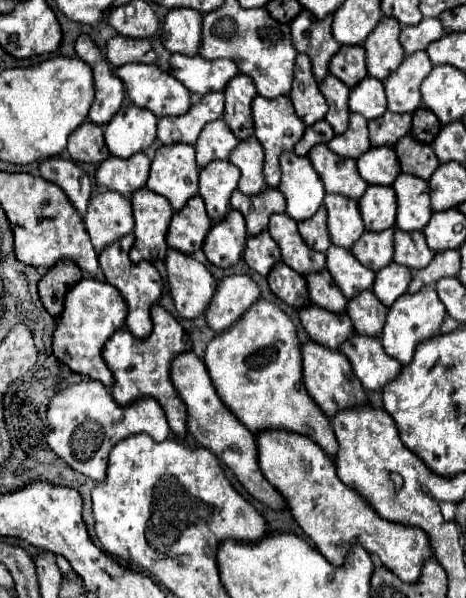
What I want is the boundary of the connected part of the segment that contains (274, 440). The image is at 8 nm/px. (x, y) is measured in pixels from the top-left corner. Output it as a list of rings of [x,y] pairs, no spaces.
[[[266,430],[256,434],[258,464],[266,480],[282,494],[294,520],[314,540],[316,548],[332,564],[342,564],[352,544],[364,546],[370,554],[378,556],[382,566],[392,570],[404,582],[416,582],[426,558],[432,556],[426,532],[414,526],[398,524],[380,518],[368,504],[338,480],[334,460],[318,448],[308,436],[294,432]]]

